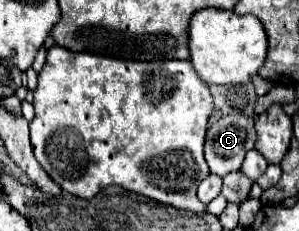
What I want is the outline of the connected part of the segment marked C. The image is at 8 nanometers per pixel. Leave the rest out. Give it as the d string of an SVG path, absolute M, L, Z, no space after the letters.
M226 115L218 119L206 133L206 163L210 173L214 175L228 175L238 171L244 155L254 149L256 131L254 119L244 115Z

